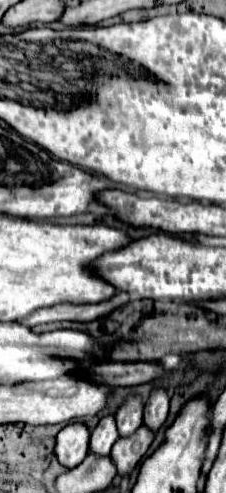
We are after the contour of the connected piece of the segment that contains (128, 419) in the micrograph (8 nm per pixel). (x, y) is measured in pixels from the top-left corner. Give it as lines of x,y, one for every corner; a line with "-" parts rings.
137,396
127,398
127,402
115,414
115,422
117,422
119,436
133,436
133,432
137,432
137,428
143,424
141,400

